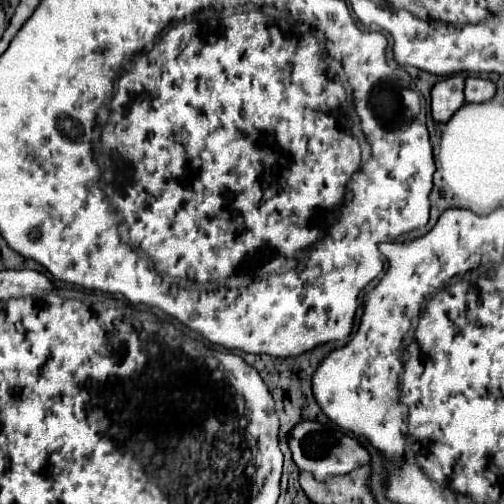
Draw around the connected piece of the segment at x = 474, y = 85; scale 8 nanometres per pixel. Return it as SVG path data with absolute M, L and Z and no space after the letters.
M467 77L465 79L465 103L483 103L495 95L495 85L487 79Z

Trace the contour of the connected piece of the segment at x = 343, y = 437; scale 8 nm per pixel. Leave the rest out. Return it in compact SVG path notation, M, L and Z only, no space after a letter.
M317 421L297 423L289 431L289 449L291 449L295 465L301 471L311 471L315 475L315 479L319 479L319 481L325 481L331 475L351 473L355 467L361 467L361 465L369 465L367 449L361 447L361 443L353 435L349 435L341 429L321 425Z

